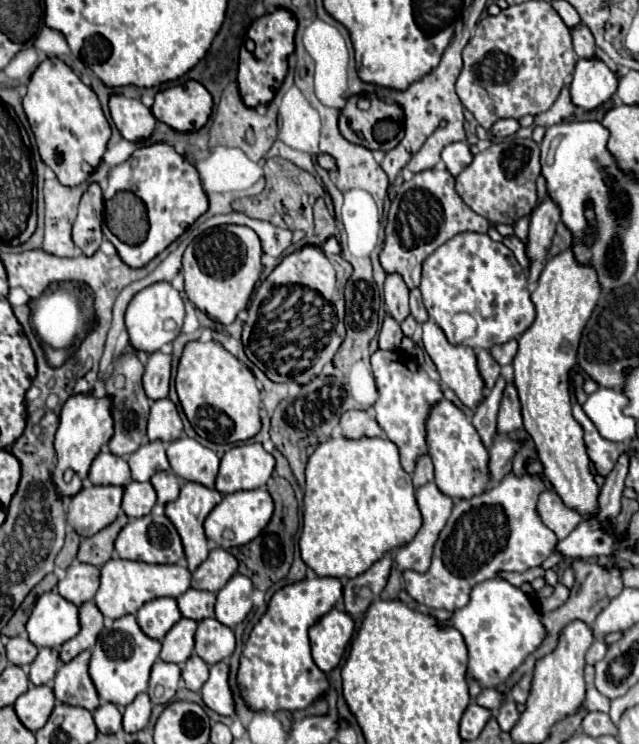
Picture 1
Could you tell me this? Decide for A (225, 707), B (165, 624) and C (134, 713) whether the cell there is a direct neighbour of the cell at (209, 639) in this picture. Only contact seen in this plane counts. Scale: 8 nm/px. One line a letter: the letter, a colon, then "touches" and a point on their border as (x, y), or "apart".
A: touches (218, 661)
B: apart
C: apart

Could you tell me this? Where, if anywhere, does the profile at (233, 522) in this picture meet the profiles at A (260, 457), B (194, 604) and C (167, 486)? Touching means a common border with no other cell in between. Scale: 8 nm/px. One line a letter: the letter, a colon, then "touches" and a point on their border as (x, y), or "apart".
A: touches (244, 489)
B: apart
C: apart

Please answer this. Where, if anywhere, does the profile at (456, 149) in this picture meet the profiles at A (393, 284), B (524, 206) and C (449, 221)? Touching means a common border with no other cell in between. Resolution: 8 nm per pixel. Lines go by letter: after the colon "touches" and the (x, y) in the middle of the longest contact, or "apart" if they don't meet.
A: apart
B: touches (464, 167)
C: touches (447, 170)

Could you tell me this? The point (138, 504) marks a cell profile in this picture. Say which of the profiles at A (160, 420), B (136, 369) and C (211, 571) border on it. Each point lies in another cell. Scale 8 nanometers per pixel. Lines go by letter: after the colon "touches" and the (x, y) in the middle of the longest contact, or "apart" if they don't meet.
A: apart
B: apart
C: apart

